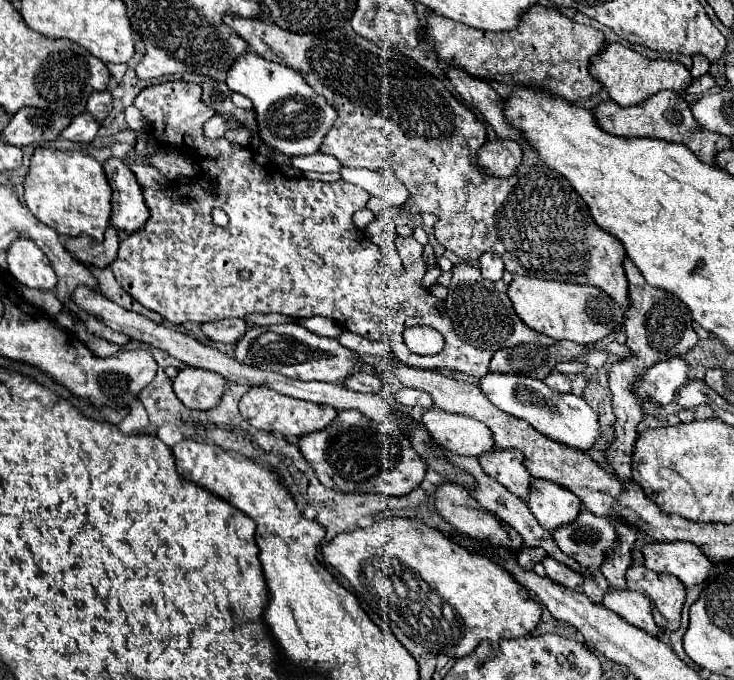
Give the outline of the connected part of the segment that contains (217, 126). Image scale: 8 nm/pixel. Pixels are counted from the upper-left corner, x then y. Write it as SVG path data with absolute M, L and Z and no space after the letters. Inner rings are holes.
M213 115L207 123L203 126L204 134L209 138L223 137L221 131L227 131L227 125L225 125L225 119L221 115Z

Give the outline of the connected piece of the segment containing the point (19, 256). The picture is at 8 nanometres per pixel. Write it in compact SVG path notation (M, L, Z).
M17 239L7 251L9 273L23 285L41 291L53 291L57 287L57 275L47 255L31 243L31 239Z

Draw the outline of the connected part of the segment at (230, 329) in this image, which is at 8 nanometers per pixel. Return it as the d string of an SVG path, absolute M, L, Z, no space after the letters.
M223 319L223 321L213 321L213 323L201 323L201 333L211 339L219 341L225 345L233 345L243 331L247 331L249 325L243 319Z

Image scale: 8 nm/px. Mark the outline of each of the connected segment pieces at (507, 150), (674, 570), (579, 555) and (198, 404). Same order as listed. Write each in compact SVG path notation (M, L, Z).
M513 139L487 141L477 153L477 163L489 175L495 177L513 175L521 165L521 147Z
M647 543L643 547L645 567L657 573L675 575L685 587L707 579L711 561L691 543Z
M581 509L573 523L555 529L551 535L559 549L583 567L599 567L615 543L613 523L587 509Z
M185 367L173 379L173 389L185 407L211 409L223 397L225 379L219 373L207 369Z

